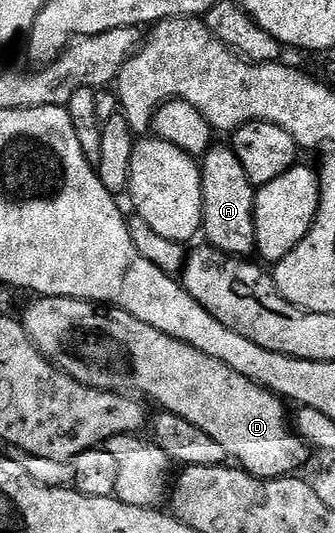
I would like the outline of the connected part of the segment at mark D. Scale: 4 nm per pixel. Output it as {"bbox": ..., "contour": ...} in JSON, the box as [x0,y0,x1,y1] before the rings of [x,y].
{"bbox":[21,296,309,480],"contour":[[[45,296],[32,299],[32,301],[32,304],[24,310],[23,316],[21,315],[23,329],[29,334],[33,346],[39,348],[39,353],[46,360],[50,360],[62,372],[69,373],[75,380],[79,380],[82,384],[88,384],[91,388],[99,388],[102,392],[121,392],[124,394],[136,392],[140,397],[146,398],[148,401],[156,400],[159,403],[158,407],[162,411],[177,414],[181,418],[185,418],[185,422],[193,422],[193,426],[205,430],[205,434],[209,434],[209,438],[213,438],[213,442],[217,442],[217,446],[221,446],[224,457],[231,459],[232,456],[235,459],[232,461],[238,467],[244,468],[249,474],[253,474],[262,480],[276,480],[279,476],[290,476],[298,473],[300,471],[298,468],[306,462],[309,448],[302,437],[299,436],[299,433],[296,432],[292,421],[290,419],[287,421],[288,405],[275,393],[269,391],[268,388],[261,387],[257,382],[253,382],[249,378],[237,374],[229,366],[225,366],[225,362],[217,362],[217,358],[209,358],[209,354],[201,354],[201,350],[193,350],[193,346],[161,334],[161,330],[133,318],[133,314],[129,314],[124,308],[113,308],[106,304],[96,304],[93,300],[74,300],[64,296]]]}

